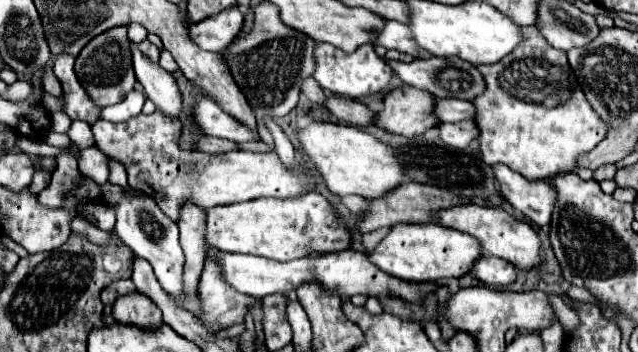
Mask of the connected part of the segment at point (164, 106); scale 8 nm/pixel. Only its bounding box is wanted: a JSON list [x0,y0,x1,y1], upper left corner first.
[131,45,183,119]

